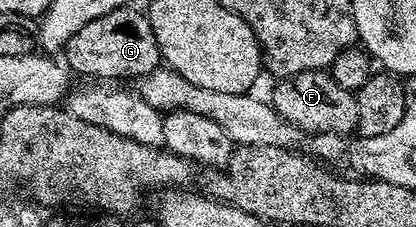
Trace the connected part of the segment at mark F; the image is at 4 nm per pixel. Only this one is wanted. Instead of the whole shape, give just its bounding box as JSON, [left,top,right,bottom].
[271,70,359,134]

